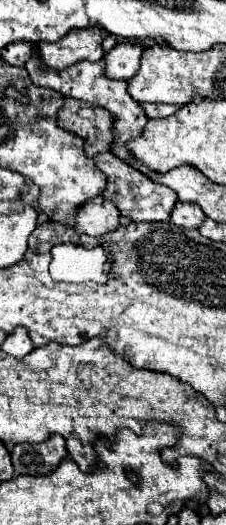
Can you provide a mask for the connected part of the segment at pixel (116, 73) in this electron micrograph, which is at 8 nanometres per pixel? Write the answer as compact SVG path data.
M118 42L104 56L106 78L122 78L122 80L132 78L140 66L142 50L144 46L140 42Z

